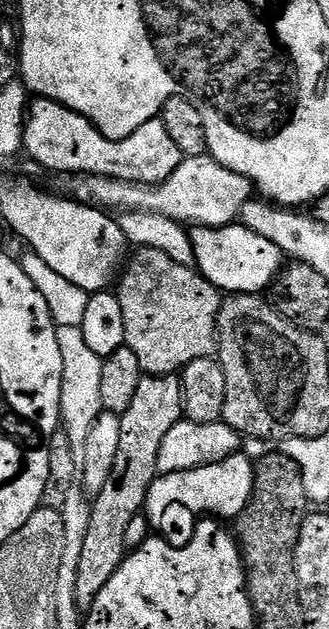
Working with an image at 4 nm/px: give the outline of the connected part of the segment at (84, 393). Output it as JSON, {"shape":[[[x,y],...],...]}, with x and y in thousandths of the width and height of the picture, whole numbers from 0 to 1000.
{"shape":[[[173,520],[173,548],[188,564],[188,622],[182,671],[191,687],[222,711],[225,736],[246,749],[258,739],[258,706],[271,698],[271,685],[313,655],[307,641],[307,583],[313,572],[261,550],[246,520]]]}

